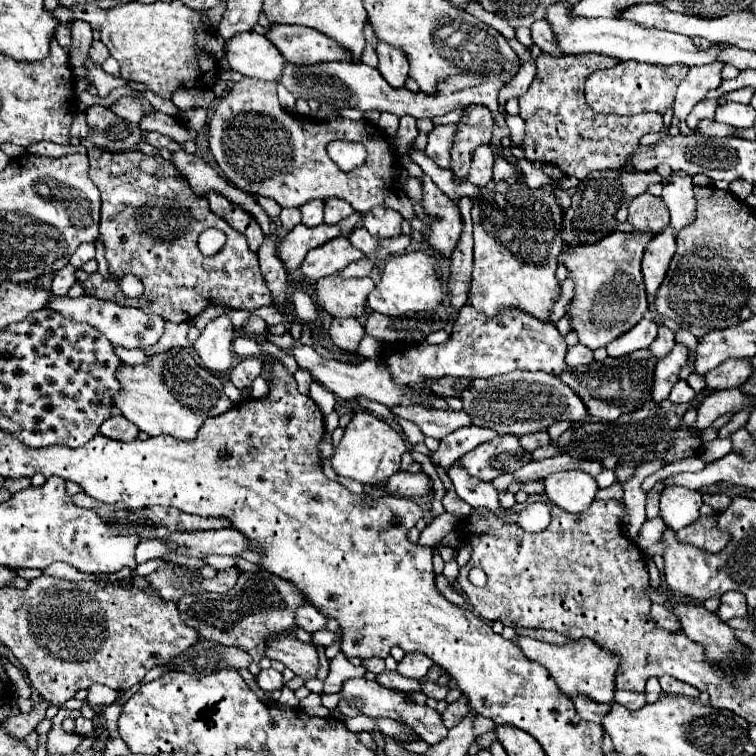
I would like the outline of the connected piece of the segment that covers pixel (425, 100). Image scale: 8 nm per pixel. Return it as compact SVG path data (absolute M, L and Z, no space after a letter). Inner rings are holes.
M521 58L505 60L501 72L503 76L475 76L475 74L453 74L441 80L435 86L433 94L425 92L409 92L407 88L391 88L387 80L379 74L377 68L367 64L353 64L353 62L321 62L321 64L305 64L297 66L285 62L283 74L279 84L283 84L295 98L303 100L317 100L319 104L331 104L333 108L357 108L361 112L379 110L391 112L397 116L413 116L413 118L435 118L443 116L455 108L465 108L469 104L483 104L493 114L497 112L497 94L499 90L519 72Z

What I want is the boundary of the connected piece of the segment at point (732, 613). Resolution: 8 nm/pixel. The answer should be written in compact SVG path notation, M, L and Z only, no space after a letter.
M725 592L721 596L721 606L719 606L719 618L729 620L729 618L741 618L747 614L747 600L741 596L741 592Z

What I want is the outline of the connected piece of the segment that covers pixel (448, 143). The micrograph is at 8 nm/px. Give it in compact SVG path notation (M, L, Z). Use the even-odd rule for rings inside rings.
M435 126L429 134L427 134L427 148L425 154L439 166L449 170L451 164L451 156L449 156L449 148L453 146L453 132L455 126Z

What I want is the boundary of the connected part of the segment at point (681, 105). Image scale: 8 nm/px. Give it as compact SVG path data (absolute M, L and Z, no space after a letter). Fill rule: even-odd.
M709 64L709 66L699 66L691 68L685 80L681 80L675 96L675 120L685 120L687 114L693 110L697 102L701 102L709 90L719 88L721 84L721 68L723 64Z

